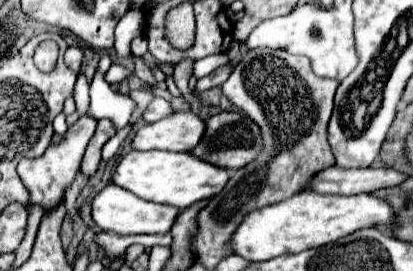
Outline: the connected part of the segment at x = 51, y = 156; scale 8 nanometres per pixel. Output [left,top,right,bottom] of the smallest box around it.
[17,116,97,212]

